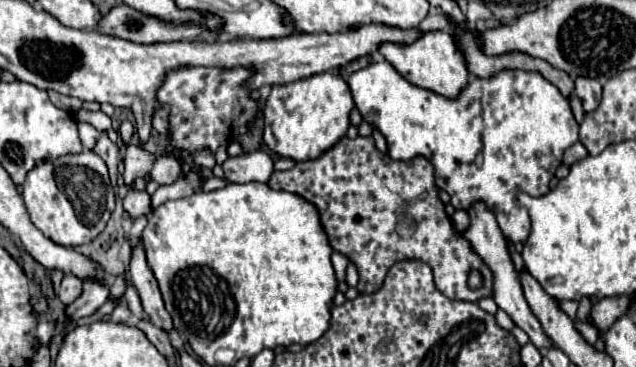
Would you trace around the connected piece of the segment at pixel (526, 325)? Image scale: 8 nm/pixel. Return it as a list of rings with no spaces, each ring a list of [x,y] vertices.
[[[475,202],[469,210],[469,218],[471,218],[471,230],[463,232],[463,236],[471,242],[471,248],[487,262],[487,266],[491,266],[491,272],[495,274],[495,290],[493,290],[493,300],[497,302],[497,306],[501,310],[505,310],[511,320],[529,336],[529,340],[537,346],[537,348],[553,348],[555,344],[551,342],[551,338],[545,334],[545,330],[541,328],[539,320],[533,316],[525,296],[523,296],[523,290],[521,290],[521,284],[517,280],[517,272],[515,272],[515,266],[511,262],[511,256],[509,256],[509,250],[507,250],[507,244],[505,244],[505,236],[503,232],[499,230],[499,224],[495,220],[495,214],[485,206],[485,202]]]

